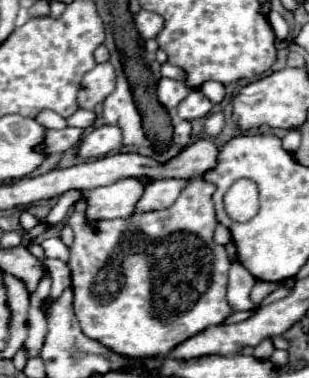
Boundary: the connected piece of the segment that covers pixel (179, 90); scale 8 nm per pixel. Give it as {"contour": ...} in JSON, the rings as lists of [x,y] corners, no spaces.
{"contour":[[[162,78],[158,82],[158,100],[166,106],[166,110],[174,110],[186,96],[188,96],[188,86],[176,80]]]}

